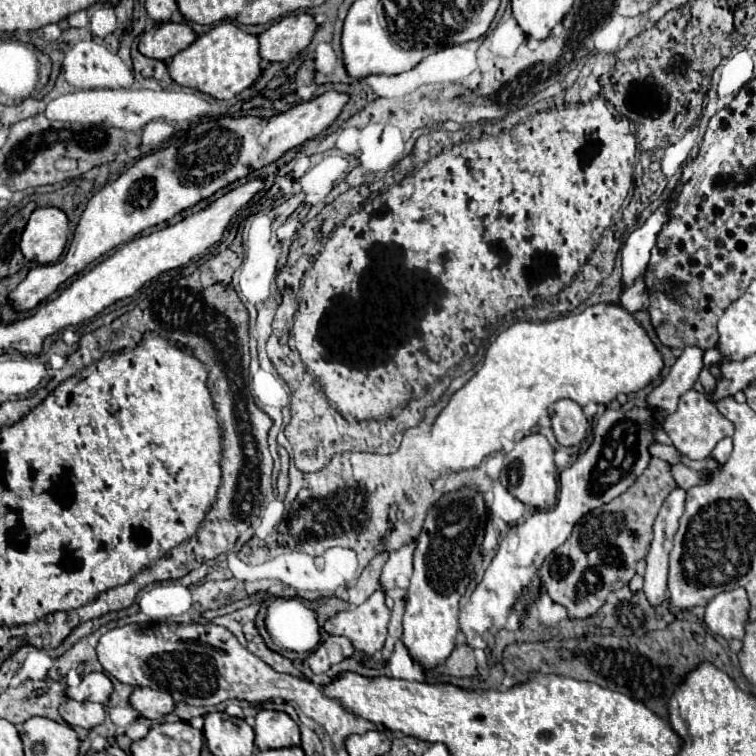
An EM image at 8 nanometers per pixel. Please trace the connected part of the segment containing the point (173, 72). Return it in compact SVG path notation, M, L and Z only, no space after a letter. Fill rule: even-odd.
M221 22L209 32L197 36L197 40L189 48L175 54L169 60L167 68L169 76L179 86L195 88L215 100L231 100L259 78L261 74L259 62L261 58L259 58L257 36L239 30L231 22Z

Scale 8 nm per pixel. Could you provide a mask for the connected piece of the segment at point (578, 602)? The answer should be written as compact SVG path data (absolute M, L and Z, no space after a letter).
M651 458L645 472L627 492L583 516L575 524L573 534L545 558L539 576L551 600L561 604L571 620L585 620L597 614L611 592L629 584L635 576L637 562L649 552L655 516L675 486L669 464Z

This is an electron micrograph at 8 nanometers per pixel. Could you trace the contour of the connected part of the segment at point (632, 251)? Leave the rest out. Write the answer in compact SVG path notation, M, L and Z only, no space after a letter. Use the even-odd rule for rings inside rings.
M663 202L649 218L647 222L629 234L629 238L623 244L621 256L623 256L623 288L629 288L647 268L649 252L655 246L657 232L661 230L663 222L667 220L665 212L669 210L671 202Z

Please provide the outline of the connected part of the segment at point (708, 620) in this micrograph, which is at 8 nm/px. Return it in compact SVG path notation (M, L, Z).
M743 588L723 592L715 596L705 608L705 626L725 640L741 640L745 634L745 622L749 612L749 600Z

